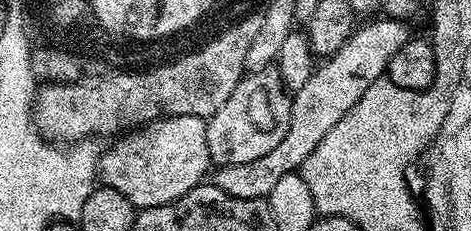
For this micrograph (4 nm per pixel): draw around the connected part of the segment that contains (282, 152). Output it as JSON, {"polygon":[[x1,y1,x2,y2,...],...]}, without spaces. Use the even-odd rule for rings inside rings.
{"polygon":[[381,18,365,27,364,24,357,26,346,45,342,45,338,53,327,56,321,62,324,64,321,67,319,64,313,70,302,92,304,107,297,106,293,110,290,129,286,129,286,137,278,141,276,148,270,149,266,157,258,157,258,161,250,161,246,165,231,163,215,168,214,182,218,189,222,189,222,193,230,193,230,197,264,199,281,177,299,172,306,157,318,149,318,141,322,141,322,137,326,137,326,133,330,133,330,129,334,129,334,125,338,125,338,121,342,121,342,117,346,117,346,113,358,105,362,93,366,93,366,89,370,89,370,85,374,85,374,81,387,72,390,57,394,57,394,53,398,53,398,49,402,49,402,45,406,45,410,38,403,18]]}

